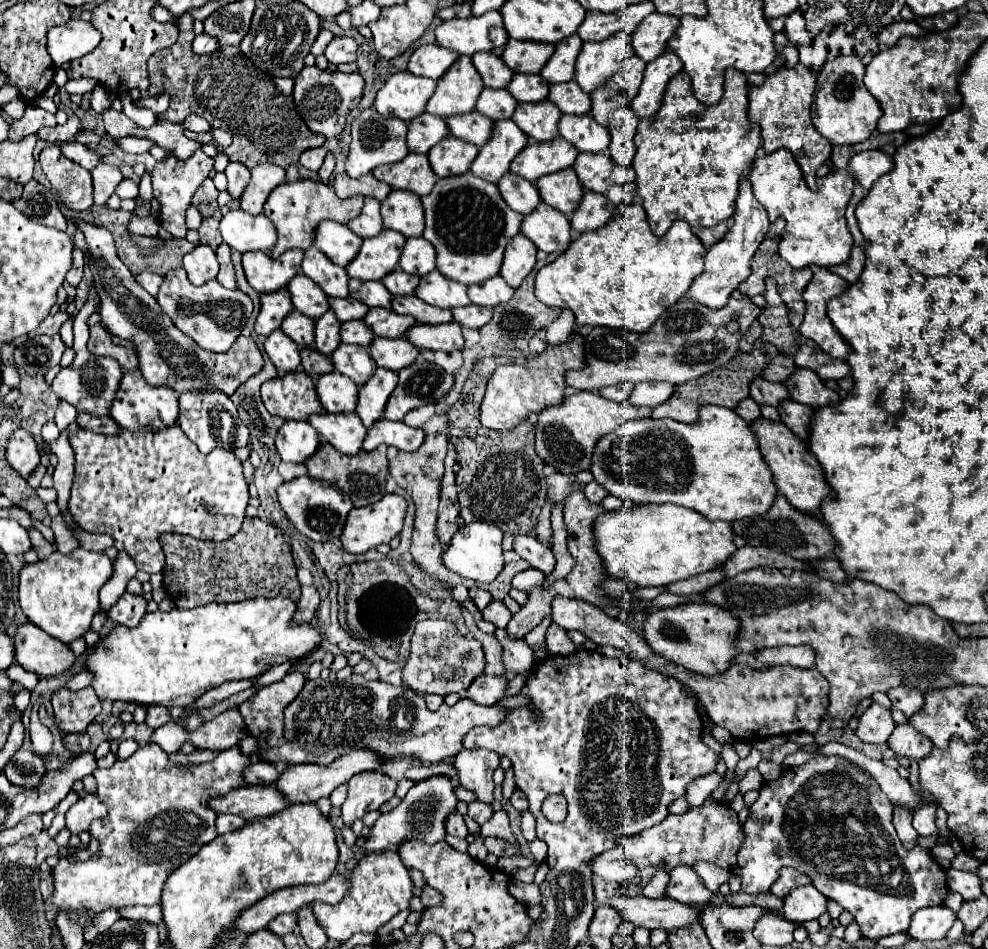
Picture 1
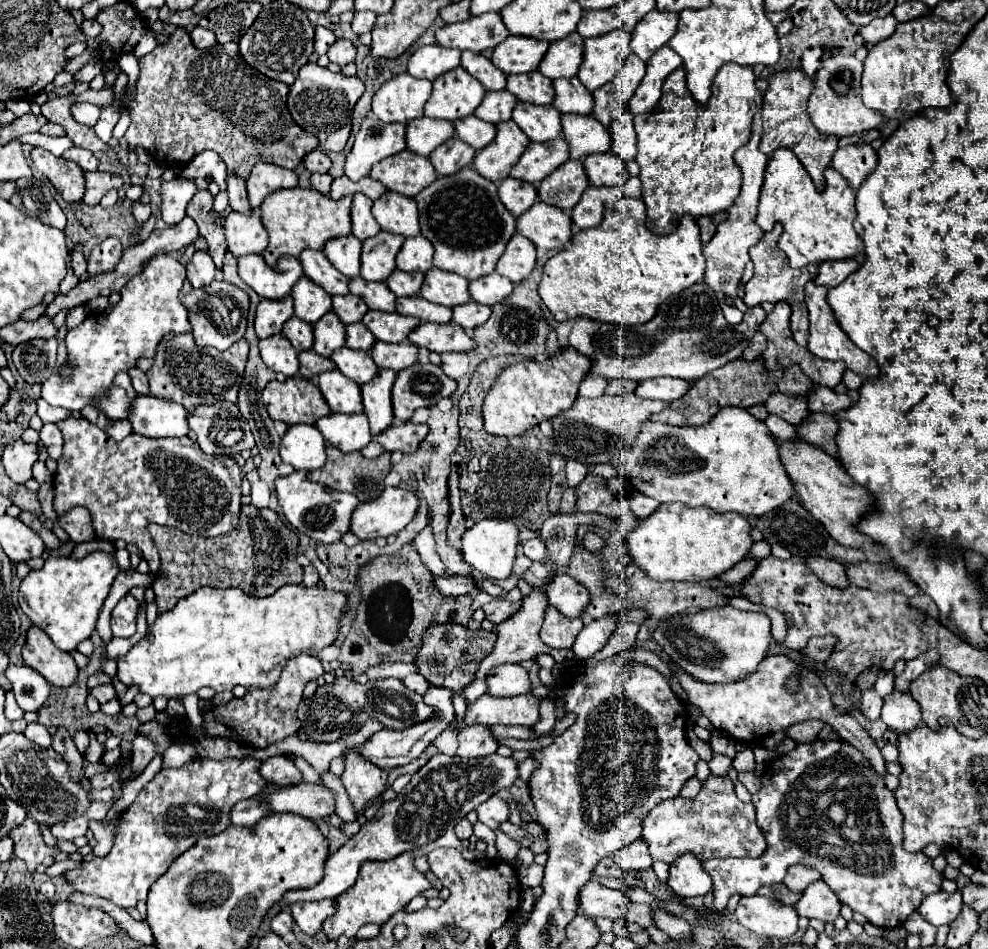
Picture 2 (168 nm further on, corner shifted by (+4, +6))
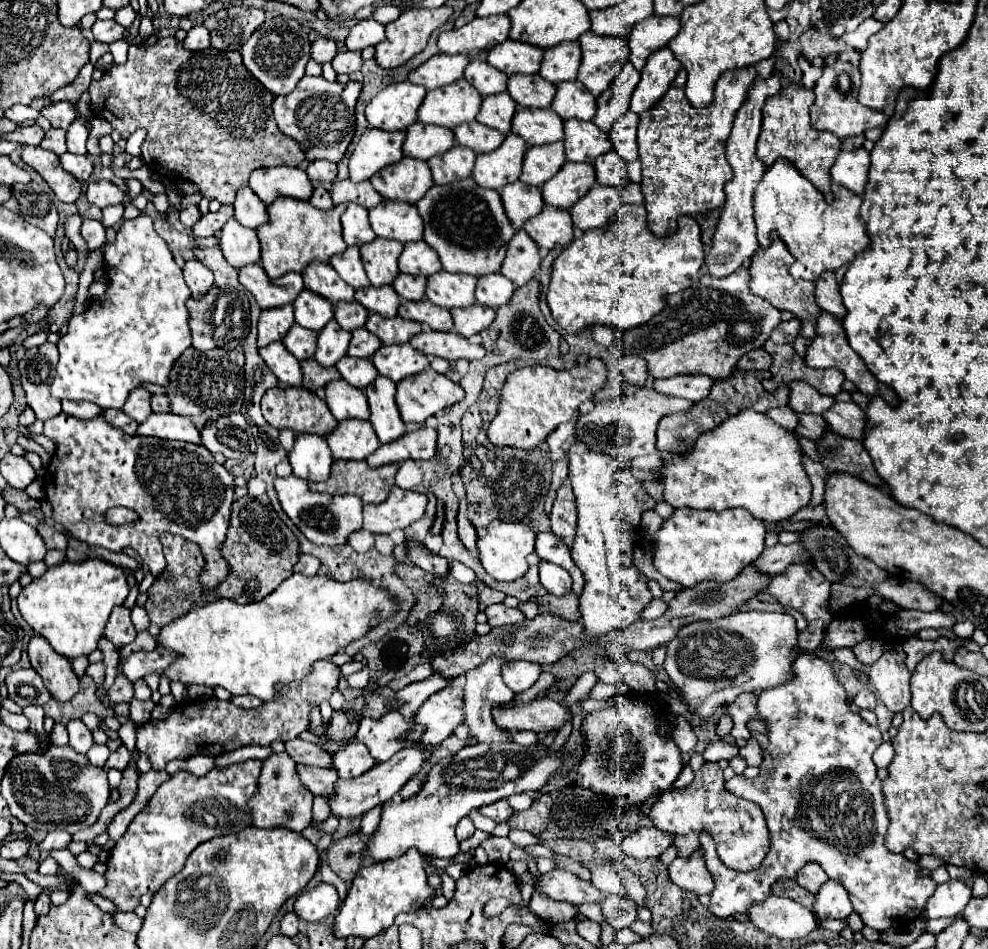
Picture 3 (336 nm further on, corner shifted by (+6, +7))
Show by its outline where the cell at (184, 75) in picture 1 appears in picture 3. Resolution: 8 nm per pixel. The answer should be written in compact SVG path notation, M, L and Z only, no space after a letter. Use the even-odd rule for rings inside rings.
M174 37L158 39L150 47L130 45L128 61L112 65L100 81L90 83L90 107L96 117L106 119L122 139L136 129L146 129L148 137L142 145L142 161L148 169L168 181L192 181L200 187L202 197L216 199L222 205L232 205L236 191L248 185L248 177L258 167L290 165L298 167L304 161L300 145L278 131L272 101L274 97L258 83L242 63L238 51L188 51Z

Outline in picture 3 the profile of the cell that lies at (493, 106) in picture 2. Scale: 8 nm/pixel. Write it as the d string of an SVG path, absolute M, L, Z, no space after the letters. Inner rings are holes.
M504 91L504 93L498 93L498 95L484 97L480 113L478 113L476 119L482 125L488 125L488 127L498 129L502 133L510 133L510 123L512 123L514 113L516 113L516 103Z

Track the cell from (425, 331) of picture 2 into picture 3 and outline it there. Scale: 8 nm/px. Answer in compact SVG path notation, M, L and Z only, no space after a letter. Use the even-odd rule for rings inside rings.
M422 331L410 339L410 345L424 355L442 357L448 361L456 359L482 359L486 349L482 345L472 345L468 339L458 335L456 331L440 333L440 331Z

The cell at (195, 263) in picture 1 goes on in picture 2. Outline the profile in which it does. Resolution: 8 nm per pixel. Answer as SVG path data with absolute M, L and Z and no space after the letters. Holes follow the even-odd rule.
M194 252L192 260L186 264L186 272L188 272L188 280L194 288L202 288L206 284L210 284L214 280L214 272L216 266L212 262L212 256L208 252Z

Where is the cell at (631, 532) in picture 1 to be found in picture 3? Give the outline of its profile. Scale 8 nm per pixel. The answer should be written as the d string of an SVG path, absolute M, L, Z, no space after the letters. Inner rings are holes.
M676 509L670 519L656 533L654 543L654 565L656 569L670 581L680 583L682 587L694 587L700 581L730 581L734 579L746 565L754 563L764 551L766 525L754 519L746 509L728 509L728 511L694 511L694 509Z

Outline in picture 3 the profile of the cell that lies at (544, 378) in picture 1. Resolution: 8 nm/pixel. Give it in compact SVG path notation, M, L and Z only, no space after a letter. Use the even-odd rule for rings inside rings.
M590 359L588 365L576 365L574 369L564 369L564 371L556 371L544 365L536 365L536 367L524 367L518 369L516 373L512 373L502 389L502 401L500 401L500 411L494 417L494 421L488 427L488 439L492 445L498 447L516 447L516 449L534 449L538 447L542 441L546 441L548 433L552 433L558 425L568 423L574 413L578 411L578 407L586 401L592 399L604 385L608 383L608 369L600 359Z

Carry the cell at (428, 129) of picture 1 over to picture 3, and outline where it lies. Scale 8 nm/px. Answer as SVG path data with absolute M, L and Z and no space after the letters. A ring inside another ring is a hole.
M420 121L410 125L410 129L406 129L406 141L404 141L406 157L428 161L430 157L442 155L452 147L454 147L454 133L450 129L424 125Z

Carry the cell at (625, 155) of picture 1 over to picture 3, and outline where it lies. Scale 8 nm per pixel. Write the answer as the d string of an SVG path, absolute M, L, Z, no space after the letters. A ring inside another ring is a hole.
M628 111L624 113L614 129L610 131L610 141L614 143L614 149L620 153L620 157L628 161L638 159L638 147L636 147L636 125L638 125L638 115Z

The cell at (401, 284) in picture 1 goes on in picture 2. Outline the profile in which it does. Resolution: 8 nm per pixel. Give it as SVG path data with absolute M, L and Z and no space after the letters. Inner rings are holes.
M394 270L388 280L386 286L400 298L400 296L416 296L420 286L422 286L424 274L422 272L402 272L402 270Z

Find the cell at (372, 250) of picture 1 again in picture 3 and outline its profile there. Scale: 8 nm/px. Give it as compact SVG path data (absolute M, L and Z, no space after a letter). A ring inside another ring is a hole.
M376 237L374 241L360 247L362 263L368 273L368 279L374 287L392 285L392 281L398 277L398 257L402 253L404 245L398 241L386 241Z

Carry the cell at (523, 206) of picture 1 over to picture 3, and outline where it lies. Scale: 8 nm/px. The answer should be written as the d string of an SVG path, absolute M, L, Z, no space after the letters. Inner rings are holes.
M514 181L510 185L504 185L500 191L504 211L508 221L514 225L514 229L522 229L522 225L532 219L536 213L544 209L544 199L540 193L540 187L524 185L522 181Z

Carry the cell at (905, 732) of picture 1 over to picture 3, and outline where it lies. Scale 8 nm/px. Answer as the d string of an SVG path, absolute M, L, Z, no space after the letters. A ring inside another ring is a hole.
M900 643L886 645L884 653L878 661L872 665L861 664L852 649L839 648L833 651L837 660L847 664L852 669L864 671L874 687L878 689L878 695L882 703L892 711L904 711L910 705L910 671L904 665L904 649Z

